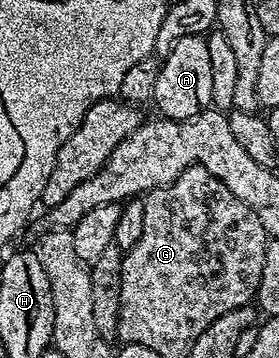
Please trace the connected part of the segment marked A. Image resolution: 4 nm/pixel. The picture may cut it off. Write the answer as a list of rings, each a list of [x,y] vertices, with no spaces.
[[[200,35],[179,37],[169,48],[167,57],[163,58],[159,66],[160,74],[154,83],[152,101],[161,109],[163,116],[169,121],[192,121],[200,116],[212,105],[212,92],[214,91],[214,75],[210,65],[210,47],[207,40]]]

